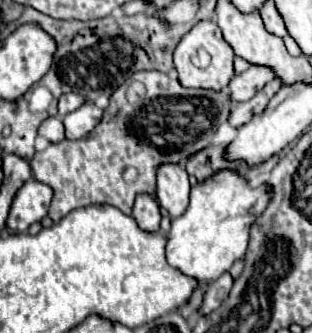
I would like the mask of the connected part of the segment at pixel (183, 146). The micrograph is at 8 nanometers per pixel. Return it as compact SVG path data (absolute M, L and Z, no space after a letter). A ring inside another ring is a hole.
M141 71L133 73L121 89L117 89L111 97L111 105L105 109L101 125L93 129L83 139L69 141L63 139L61 143L51 143L45 151L35 153L31 159L31 169L37 181L47 183L53 187L53 203L49 207L49 217L53 223L57 223L61 217L65 217L73 209L81 209L87 205L113 205L125 215L131 215L133 201L137 193L155 193L155 169L159 163L185 163L187 157L197 153L197 149L203 149L211 143L217 127L227 121L231 113L231 97L227 89L213 91L213 89L187 89L177 79L171 79L167 73L161 71ZM133 165L139 175L135 183L123 181L121 173L125 167Z

